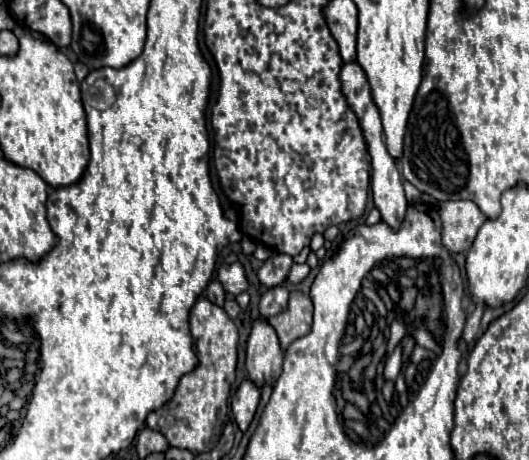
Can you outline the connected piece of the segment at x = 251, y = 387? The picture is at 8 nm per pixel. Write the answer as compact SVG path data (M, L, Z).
M245 380L231 400L231 412L233 412L235 422L241 432L245 432L249 428L249 424L257 412L257 404L259 404L259 388L253 382Z

